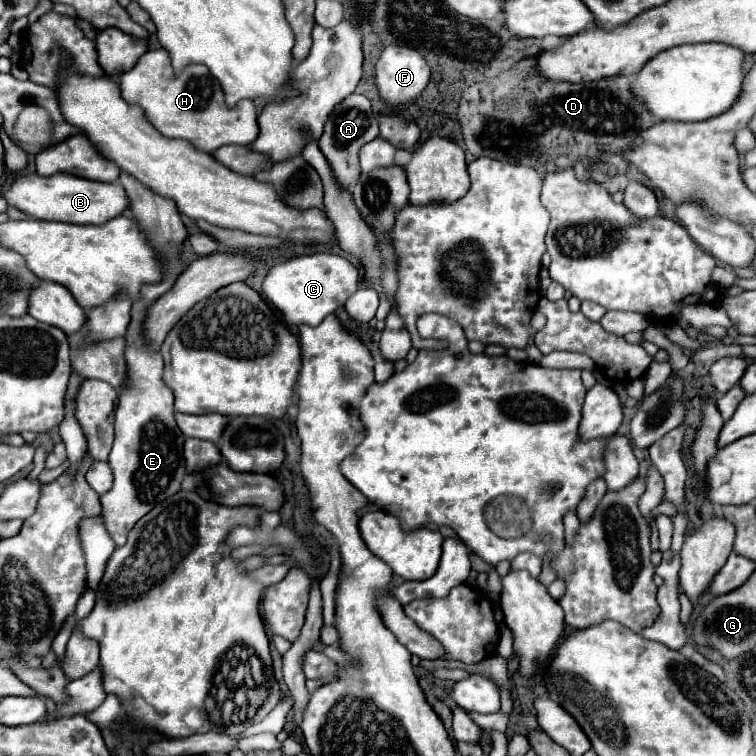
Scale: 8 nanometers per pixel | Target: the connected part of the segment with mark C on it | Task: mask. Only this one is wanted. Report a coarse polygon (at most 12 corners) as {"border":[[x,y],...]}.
{"border":[[336,254],[276,264],[264,296],[286,322],[318,326],[358,290]]}

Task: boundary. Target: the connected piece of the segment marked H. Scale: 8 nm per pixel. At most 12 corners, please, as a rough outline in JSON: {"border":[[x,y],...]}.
{"border":[[148,50],[120,92],[168,138],[204,152],[252,144],[258,110],[234,108],[200,64]]}

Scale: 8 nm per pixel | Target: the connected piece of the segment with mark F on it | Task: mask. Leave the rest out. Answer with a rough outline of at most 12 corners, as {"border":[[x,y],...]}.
{"border":[[386,46],[376,86],[394,108],[428,84],[426,58],[408,46]]}

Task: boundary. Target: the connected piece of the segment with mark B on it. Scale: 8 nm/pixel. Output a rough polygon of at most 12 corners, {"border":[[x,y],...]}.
{"border":[[20,174],[4,198],[40,220],[106,224],[126,190]]}

